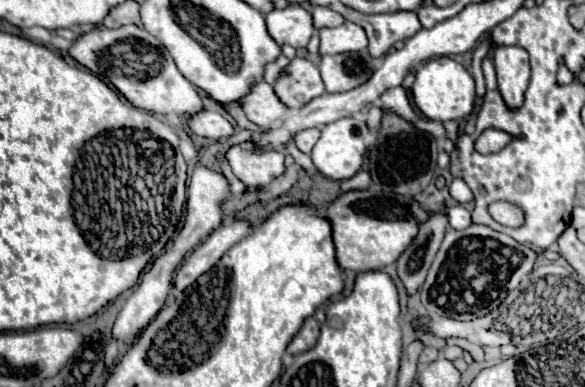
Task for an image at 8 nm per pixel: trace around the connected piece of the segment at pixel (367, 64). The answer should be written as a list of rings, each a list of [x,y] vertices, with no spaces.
[[[368,50],[322,56],[320,74],[328,92],[346,92],[368,80],[372,74],[372,58]]]

